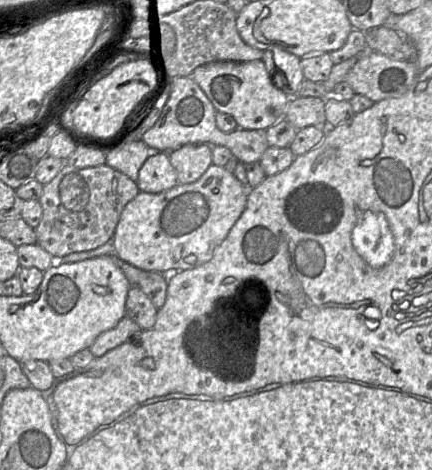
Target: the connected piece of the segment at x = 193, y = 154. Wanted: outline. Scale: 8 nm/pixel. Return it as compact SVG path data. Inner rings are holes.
M208 144L184 145L168 152L178 183L197 181L212 163L212 146Z

